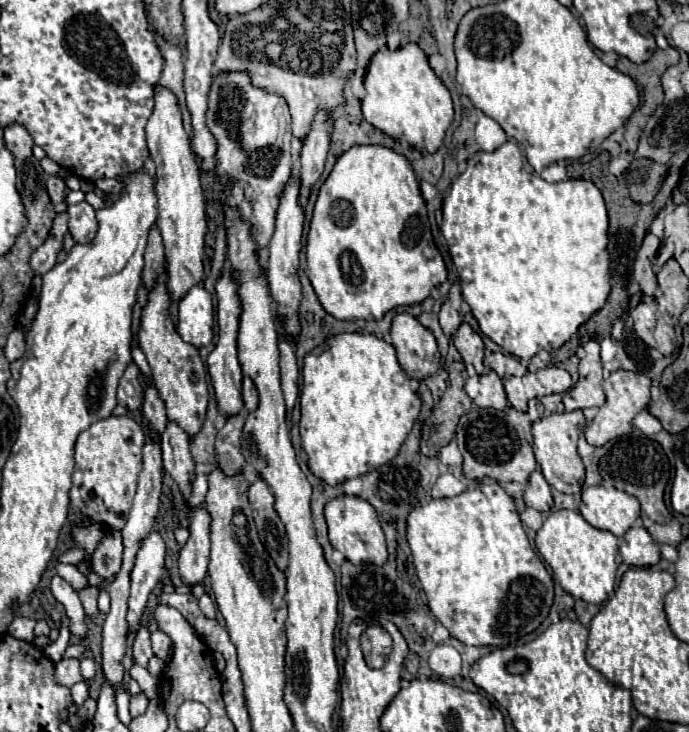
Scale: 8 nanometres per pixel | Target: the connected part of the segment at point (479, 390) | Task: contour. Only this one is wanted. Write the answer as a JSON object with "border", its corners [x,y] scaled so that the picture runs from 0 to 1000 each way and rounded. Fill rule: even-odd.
{"border":[[[714,505],[708,511],[700,511],[700,514],[694,514],[694,511],[682,514],[676,519],[676,538],[697,557],[723,557],[723,560],[729,560],[729,557],[737,555],[729,519]]]}

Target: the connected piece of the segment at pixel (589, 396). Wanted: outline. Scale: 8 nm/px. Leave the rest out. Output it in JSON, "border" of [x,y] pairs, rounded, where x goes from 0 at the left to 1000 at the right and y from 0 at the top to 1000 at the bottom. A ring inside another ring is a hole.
{"border":[[[856,464],[848,470],[851,489],[842,492],[842,519],[819,538],[821,563],[845,560],[853,555],[874,555],[877,536],[874,536],[874,495],[871,495],[871,470]]]}

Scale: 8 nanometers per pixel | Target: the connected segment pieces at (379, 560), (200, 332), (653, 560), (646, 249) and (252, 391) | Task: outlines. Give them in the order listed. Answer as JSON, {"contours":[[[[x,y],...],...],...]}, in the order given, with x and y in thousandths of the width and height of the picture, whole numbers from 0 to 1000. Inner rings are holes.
{"contours":[[[[491,678],[473,689],[473,716],[476,735],[485,751],[493,751],[511,770],[546,770],[554,773],[563,762],[557,727],[552,721],[546,697],[525,680],[517,678]]],[[[282,391],[258,415],[258,456],[267,467],[290,475],[311,462],[311,418],[308,402],[293,391]]],[[[920,719],[906,730],[900,760],[911,773],[949,773],[958,765],[958,746],[946,738],[938,721]]],[[[946,317],[938,320],[920,358],[920,383],[929,388],[929,396],[940,404],[949,404],[955,396],[952,374],[946,369],[946,355],[958,339],[958,325],[952,325]]],[[[354,514],[354,527],[351,527],[351,544],[354,544],[354,557],[357,563],[366,563],[374,555],[374,533],[369,527],[369,522]]]]}

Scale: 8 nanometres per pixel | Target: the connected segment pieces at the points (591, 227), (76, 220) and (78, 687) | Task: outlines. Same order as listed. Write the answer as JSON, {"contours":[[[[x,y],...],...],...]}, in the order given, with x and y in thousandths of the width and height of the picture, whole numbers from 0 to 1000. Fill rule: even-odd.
{"contours":[[[[737,191],[717,208],[691,208],[679,219],[676,232],[656,249],[642,281],[642,322],[665,366],[673,410],[694,437],[697,451],[758,492],[769,492],[784,478],[798,481],[824,467],[842,443],[877,418],[885,399],[882,292],[877,270],[862,249],[856,249],[856,223],[848,224],[851,238],[845,242],[851,246],[824,243],[820,223],[804,221],[784,238],[763,235],[752,197]]],[[[116,276],[99,281],[99,311],[110,331],[131,331],[136,325],[136,314],[142,314],[139,287],[128,276]]],[[[110,932],[104,940],[102,940],[102,948],[104,948],[104,956],[110,964],[119,964],[122,956],[128,954],[128,934],[125,932]]]]}

